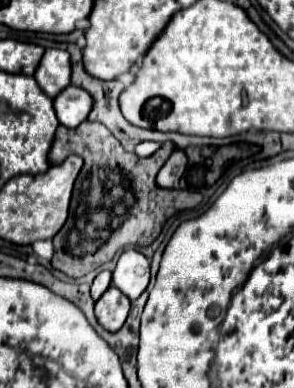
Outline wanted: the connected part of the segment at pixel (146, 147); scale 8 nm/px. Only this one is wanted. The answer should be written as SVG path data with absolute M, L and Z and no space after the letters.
M141 141L139 145L135 145L135 153L137 153L139 157L149 157L149 155L153 155L159 147L161 147L161 143L155 143L155 141Z

